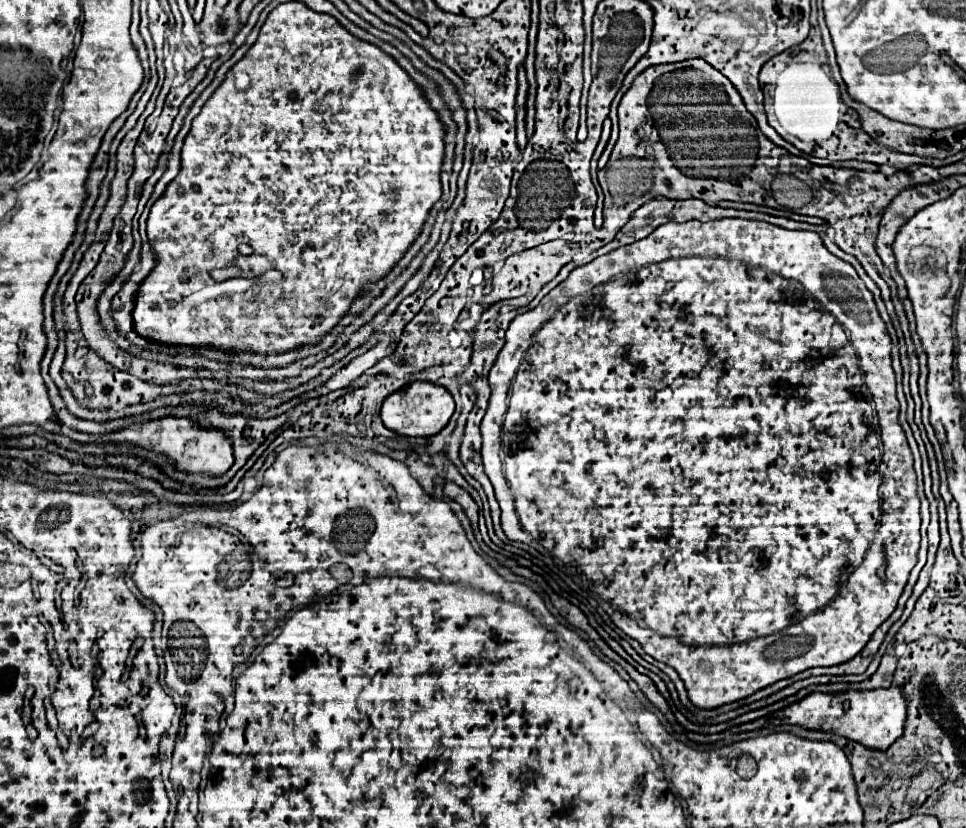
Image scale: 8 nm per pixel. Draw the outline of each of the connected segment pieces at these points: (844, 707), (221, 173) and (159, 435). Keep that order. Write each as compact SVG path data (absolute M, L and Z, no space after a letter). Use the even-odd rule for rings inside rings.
M896 687L896 695L856 695L846 693L810 693L806 699L800 699L784 709L784 717L792 725L802 725L806 729L834 731L846 739L858 741L870 749L888 749L904 731L906 719L906 701Z
M300 1L280 3L266 17L256 43L226 73L226 79L220 83L220 87L212 93L212 97L204 103L204 107L192 121L192 129L186 135L184 145L182 145L180 171L176 179L168 183L162 197L150 209L146 233L148 233L148 243L154 251L156 265L148 273L148 277L138 285L138 291L136 291L134 309L132 309L134 331L140 337L146 337L156 343L166 343L166 345L212 347L220 351L258 353L258 355L280 355L304 345L320 343L320 339L328 335L344 319L352 303L366 291L366 285L372 285L384 279L392 271L392 267L406 255L410 245L418 239L428 219L430 209L442 197L440 173L442 173L442 163L446 155L444 137L446 137L446 127L440 115L430 107L430 101L426 99L424 91L396 63L394 57L384 53L374 43L354 37L328 13L316 13ZM240 71L244 71L250 77L250 85L244 91L236 89L234 85L236 73ZM424 155L440 155L440 163L436 163L436 167L428 171L428 167L424 167ZM378 199L390 199L384 203L380 213L378 213ZM226 265L238 265L246 277L252 277L254 273L253 279L238 276L215 283L210 276L210 271L226 267ZM273 271L282 273L281 284L266 282L268 281L266 274L273 274Z
M166 417L166 419L144 423L140 427L132 425L122 431L104 435L100 439L102 439L102 443L130 443L136 447L140 445L144 449L152 449L154 453L162 453L172 461L172 465L178 471L184 471L184 473L204 473L204 475L216 477L216 475L224 475L234 463L232 445L228 443L226 435L222 435L220 431L214 431L214 429L200 429L200 427L192 425L188 419Z

